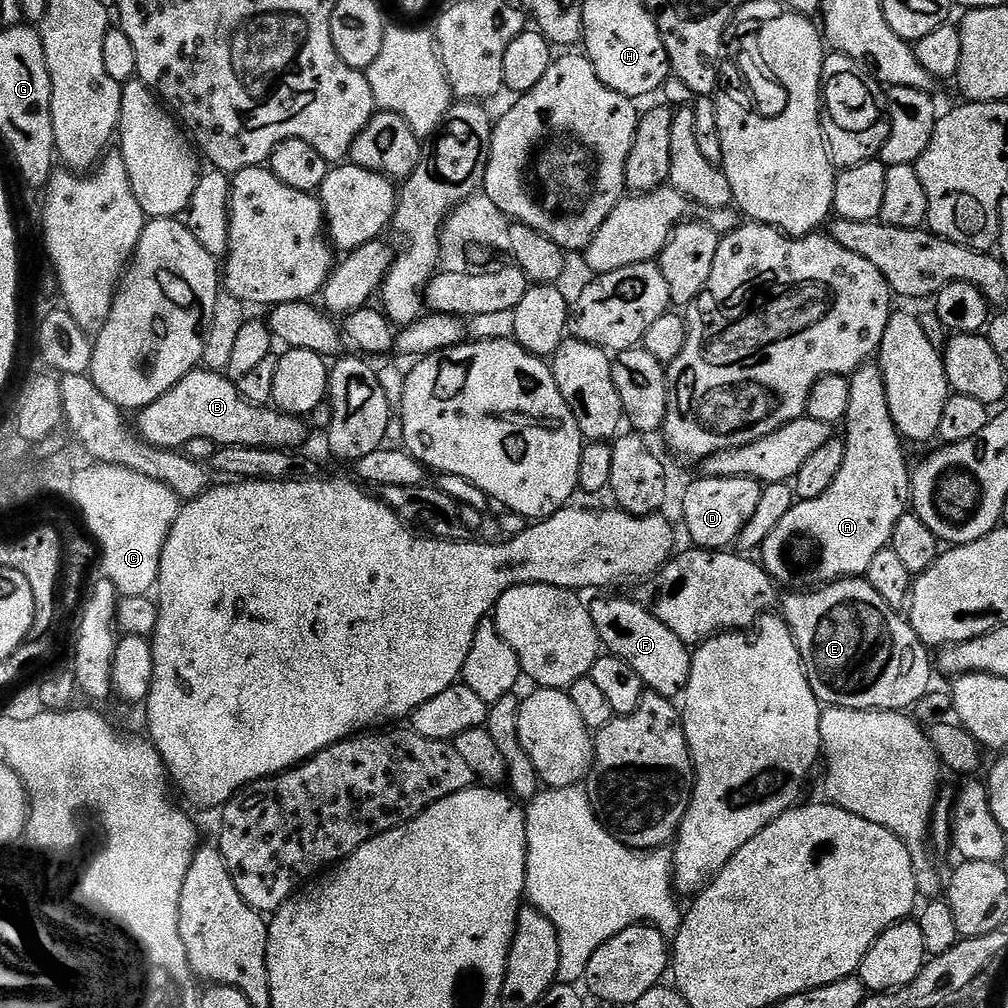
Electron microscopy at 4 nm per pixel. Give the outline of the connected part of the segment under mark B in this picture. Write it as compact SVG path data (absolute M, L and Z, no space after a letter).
M203 366L186 374L186 378L182 378L182 382L178 382L169 392L162 394L158 402L139 409L138 416L140 416L140 428L138 427L140 439L153 444L155 448L169 450L183 449L184 444L191 442L193 438L210 438L210 442L223 447L296 450L301 447L299 444L310 436L310 429L301 417L287 416L285 412L277 412L272 406L259 408L246 402L239 387L229 380L224 372L209 372Z

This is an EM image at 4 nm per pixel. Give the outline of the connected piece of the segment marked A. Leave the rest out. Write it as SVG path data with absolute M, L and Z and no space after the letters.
M879 363L863 364L857 372L852 373L850 410L846 410L846 418L842 421L843 428L842 470L838 470L838 478L830 482L830 490L826 490L826 494L818 498L796 500L778 526L770 531L770 536L762 547L764 569L777 585L785 584L785 589L815 590L826 584L833 584L836 580L863 577L868 571L870 561L878 555L878 550L891 545L898 518L902 518L909 511L912 495L910 464L908 468L908 460L904 457L905 445L890 418L890 406L886 402L886 382L882 378Z

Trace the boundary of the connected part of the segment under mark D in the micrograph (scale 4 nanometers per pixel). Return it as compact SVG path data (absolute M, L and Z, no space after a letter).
M701 475L684 492L684 528L695 547L728 550L737 543L754 512L758 510L762 485L750 478L710 478Z

